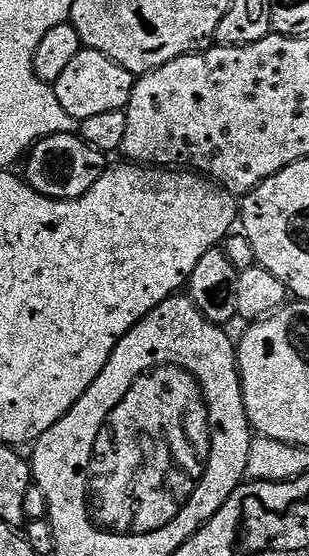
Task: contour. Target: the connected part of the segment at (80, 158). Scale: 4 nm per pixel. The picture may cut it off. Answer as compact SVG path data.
M50 134L41 138L25 155L27 174L25 180L37 193L46 198L69 200L80 198L101 180L101 176L109 168L108 155L93 148L87 141L74 134Z

